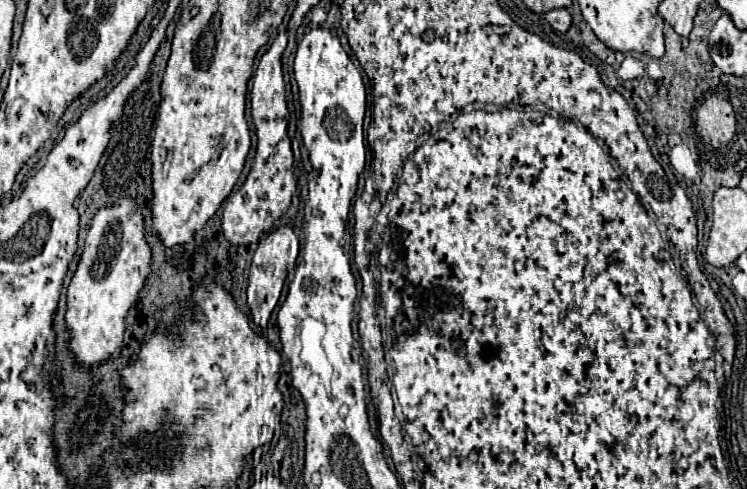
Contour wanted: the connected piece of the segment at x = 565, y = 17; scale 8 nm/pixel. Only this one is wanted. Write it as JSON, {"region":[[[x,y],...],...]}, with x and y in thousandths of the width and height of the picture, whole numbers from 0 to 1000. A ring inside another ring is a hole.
{"region":[[[748,16],[748,20],[738,20],[730,29],[730,41],[748,65],[759,65],[762,53],[764,53],[764,29],[756,20],[756,16]]]}

